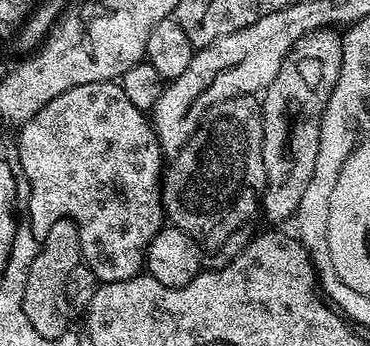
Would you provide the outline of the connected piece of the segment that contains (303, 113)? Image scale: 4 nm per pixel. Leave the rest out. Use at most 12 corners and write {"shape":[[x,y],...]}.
{"shape":[[304,34],[261,93],[260,212],[295,215],[314,180],[342,36]]}

